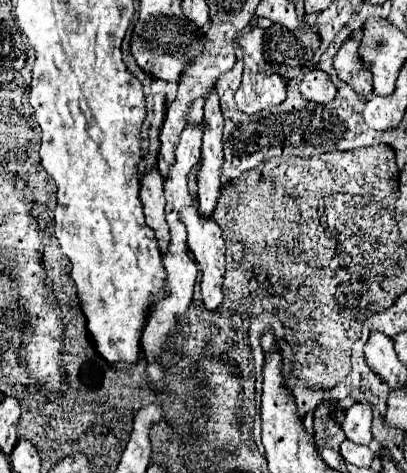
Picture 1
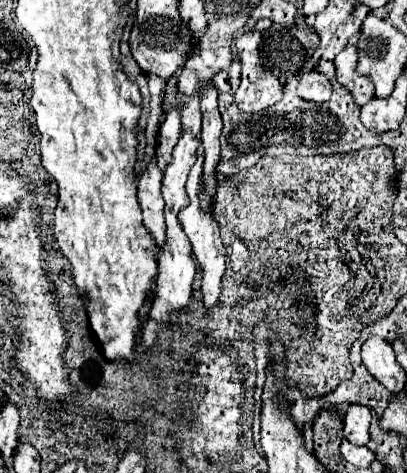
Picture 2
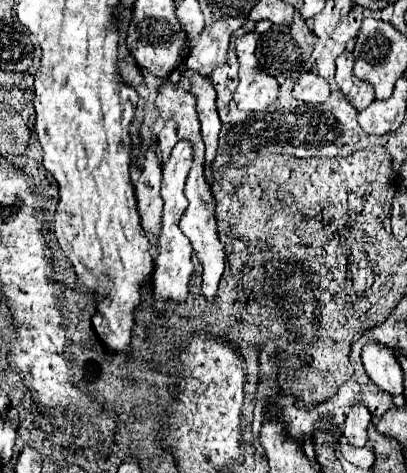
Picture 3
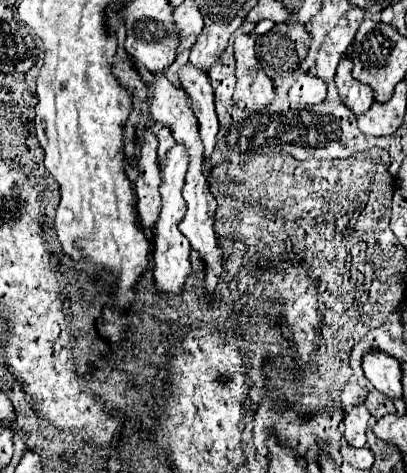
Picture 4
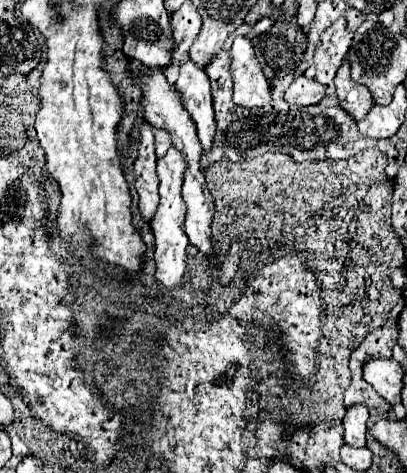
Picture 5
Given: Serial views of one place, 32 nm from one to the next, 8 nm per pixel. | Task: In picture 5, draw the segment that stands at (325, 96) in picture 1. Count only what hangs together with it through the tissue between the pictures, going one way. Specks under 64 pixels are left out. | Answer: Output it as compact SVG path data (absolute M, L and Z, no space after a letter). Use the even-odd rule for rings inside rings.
M298 76L284 94L284 100L298 106L312 106L312 104L318 104L322 98L324 98L324 86L304 76Z

